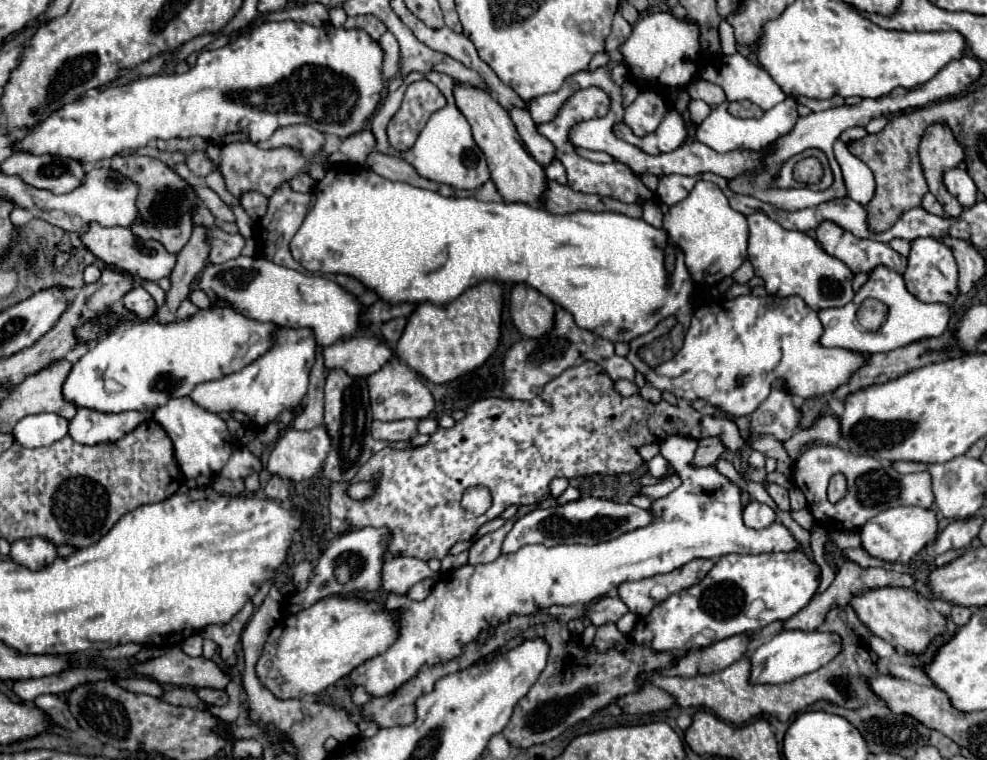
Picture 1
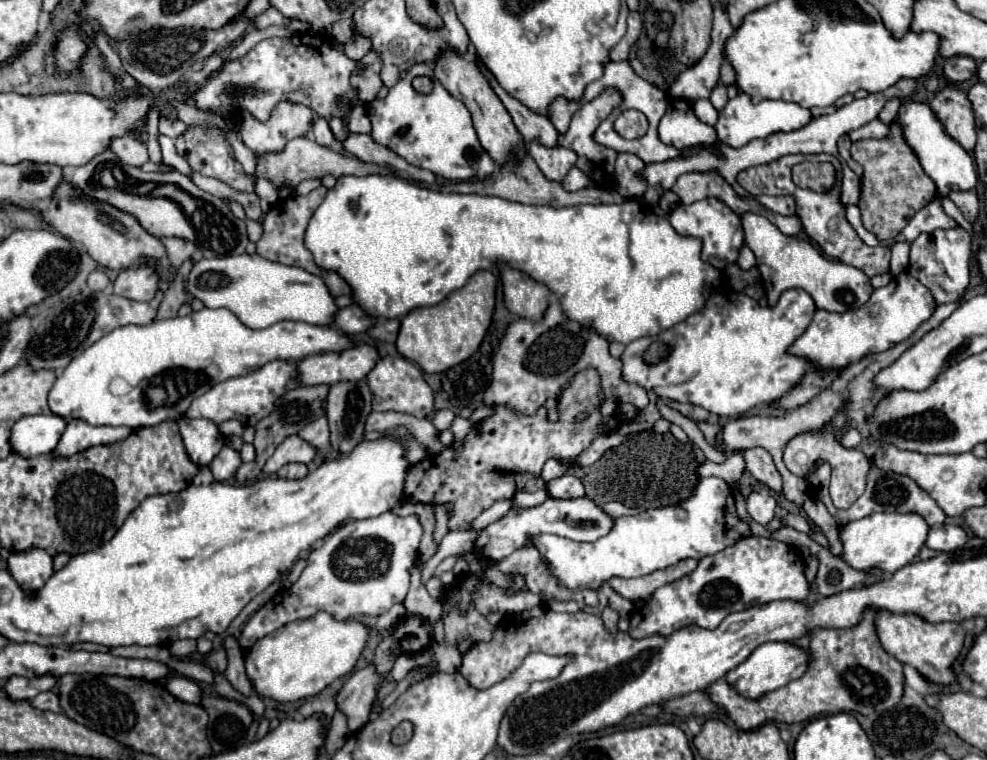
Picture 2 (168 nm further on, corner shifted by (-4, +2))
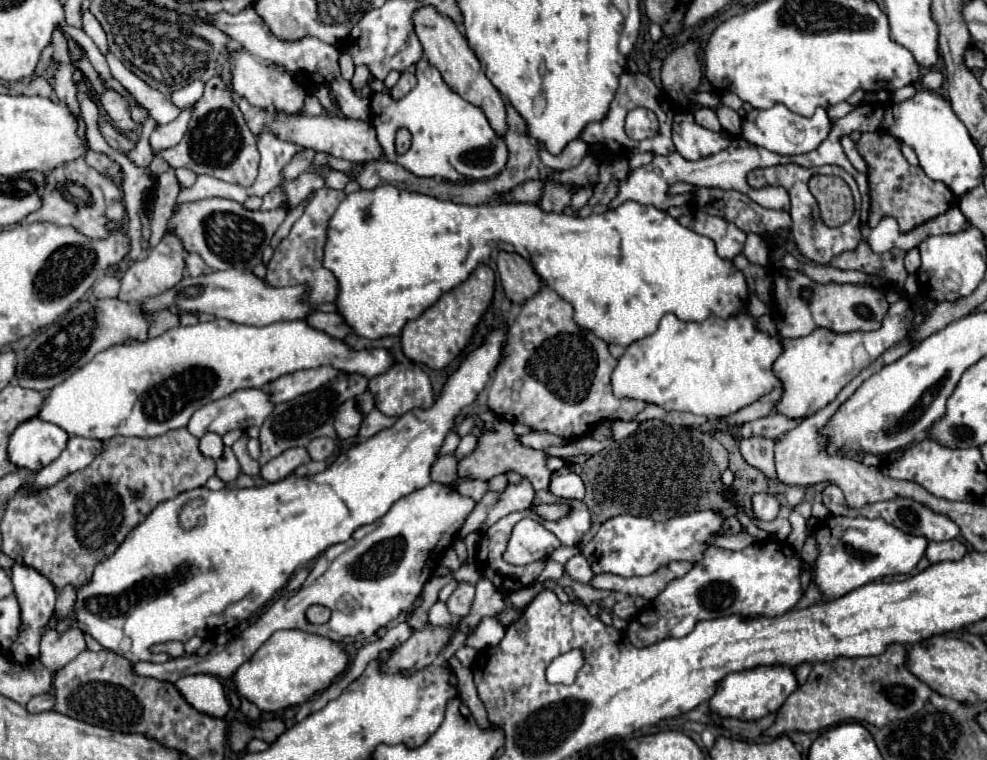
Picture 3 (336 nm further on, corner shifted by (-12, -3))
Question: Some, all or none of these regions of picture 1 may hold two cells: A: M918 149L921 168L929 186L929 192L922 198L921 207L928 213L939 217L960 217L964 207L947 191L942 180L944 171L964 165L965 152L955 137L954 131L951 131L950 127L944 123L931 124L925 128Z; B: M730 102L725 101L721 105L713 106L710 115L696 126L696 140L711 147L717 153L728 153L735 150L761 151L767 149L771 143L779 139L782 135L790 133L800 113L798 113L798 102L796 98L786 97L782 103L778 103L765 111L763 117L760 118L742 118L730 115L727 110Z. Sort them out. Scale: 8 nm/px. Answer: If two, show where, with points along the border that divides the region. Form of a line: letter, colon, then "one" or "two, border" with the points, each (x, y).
A: two, border (929, 192), (942, 206), (946, 215)
B: one

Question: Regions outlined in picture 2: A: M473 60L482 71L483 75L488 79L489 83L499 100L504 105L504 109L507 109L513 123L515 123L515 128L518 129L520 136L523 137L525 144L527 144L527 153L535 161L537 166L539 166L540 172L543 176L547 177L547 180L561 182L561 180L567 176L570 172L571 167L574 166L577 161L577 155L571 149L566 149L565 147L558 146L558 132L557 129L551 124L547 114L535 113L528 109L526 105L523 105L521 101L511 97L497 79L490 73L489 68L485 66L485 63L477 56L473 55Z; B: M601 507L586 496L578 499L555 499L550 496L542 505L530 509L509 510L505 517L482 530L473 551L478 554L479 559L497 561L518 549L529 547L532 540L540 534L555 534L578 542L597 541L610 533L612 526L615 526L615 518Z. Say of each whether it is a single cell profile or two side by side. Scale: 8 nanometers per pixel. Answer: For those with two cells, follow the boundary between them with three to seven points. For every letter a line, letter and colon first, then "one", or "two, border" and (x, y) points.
A: two, border (527, 145), (533, 139), (536, 139), (547, 146), (557, 146)
B: one

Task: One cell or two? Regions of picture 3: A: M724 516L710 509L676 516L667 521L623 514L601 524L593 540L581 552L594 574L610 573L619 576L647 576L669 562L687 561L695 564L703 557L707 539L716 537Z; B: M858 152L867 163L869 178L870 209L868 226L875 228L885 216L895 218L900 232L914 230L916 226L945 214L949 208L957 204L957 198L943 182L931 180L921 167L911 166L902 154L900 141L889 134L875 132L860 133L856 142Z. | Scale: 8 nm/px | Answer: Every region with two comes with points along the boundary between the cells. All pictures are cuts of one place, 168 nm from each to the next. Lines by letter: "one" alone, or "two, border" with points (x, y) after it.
A: one
B: one

